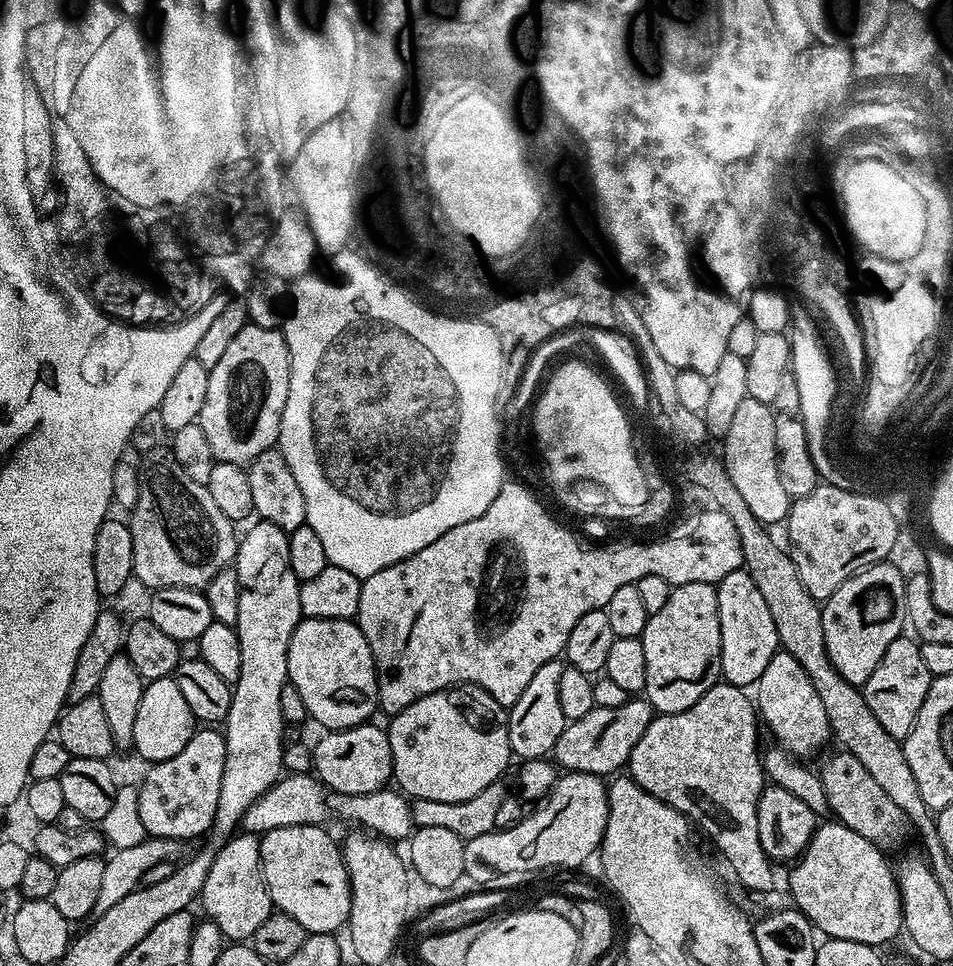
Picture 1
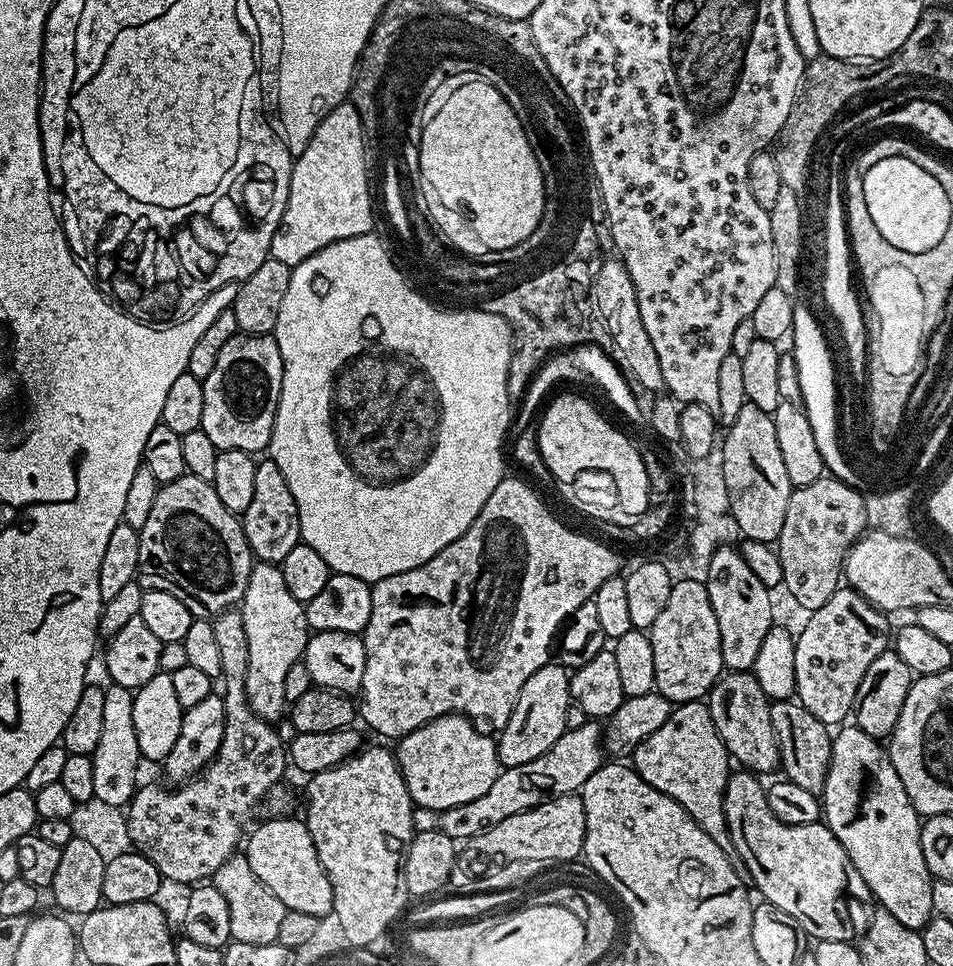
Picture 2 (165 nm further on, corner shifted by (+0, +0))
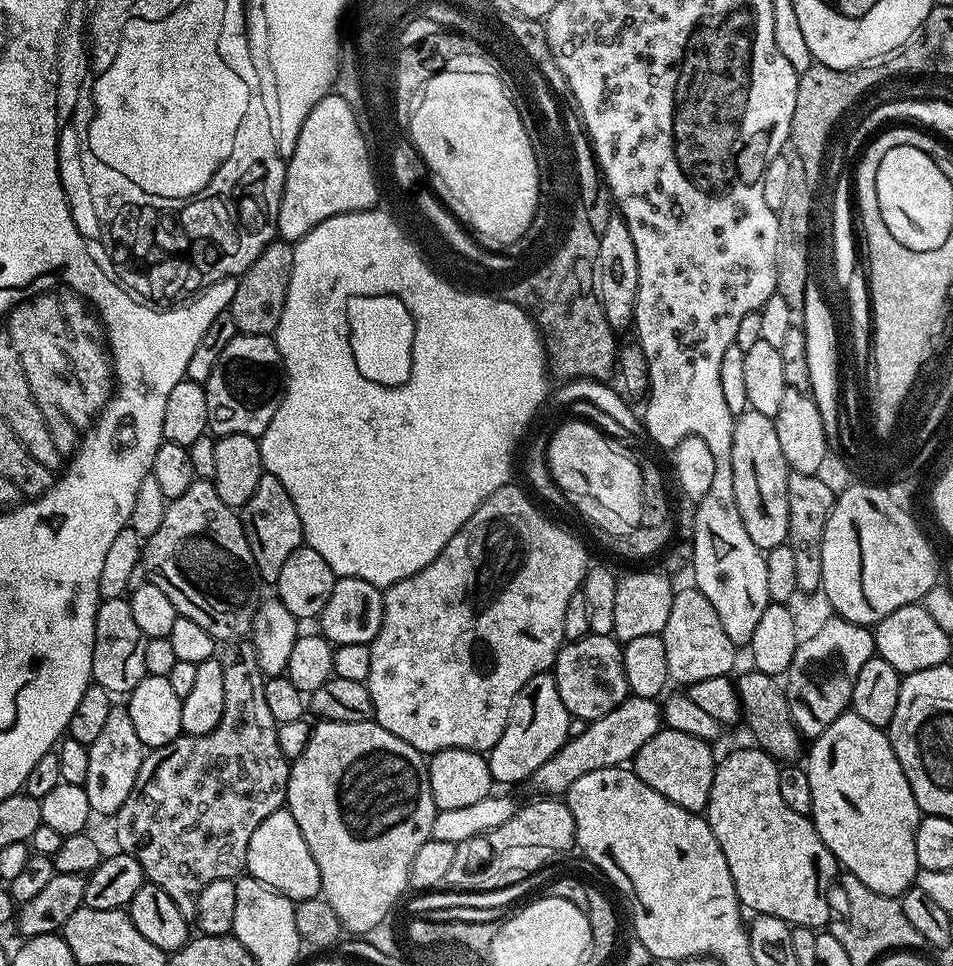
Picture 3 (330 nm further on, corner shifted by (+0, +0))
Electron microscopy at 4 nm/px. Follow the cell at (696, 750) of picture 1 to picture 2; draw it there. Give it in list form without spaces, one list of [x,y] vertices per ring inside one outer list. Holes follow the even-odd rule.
[[[691,700],[685,704],[675,705],[666,722],[637,745],[630,756],[630,764],[647,784],[654,786],[654,790],[674,798],[674,802],[678,802],[678,806],[682,806],[686,814],[690,814],[690,818],[694,818],[694,822],[698,822],[698,826],[706,830],[706,834],[710,834],[714,842],[718,842],[723,852],[733,851],[724,813],[724,791],[730,775],[730,757],[722,738],[718,738],[718,730],[714,730],[714,718],[710,718],[707,703]]]

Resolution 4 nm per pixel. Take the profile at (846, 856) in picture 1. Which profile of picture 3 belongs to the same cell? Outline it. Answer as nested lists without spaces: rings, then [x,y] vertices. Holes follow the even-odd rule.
[[[749,746],[730,753],[716,765],[706,819],[714,838],[718,838],[718,846],[722,846],[722,854],[726,858],[726,866],[730,866],[730,878],[734,878],[740,903],[747,911],[749,908],[749,913],[777,916],[789,926],[820,930],[832,916],[832,908],[828,905],[828,887],[834,884],[838,865],[811,819],[794,814],[794,810],[782,802],[778,794],[779,777],[777,761],[758,747]]]

